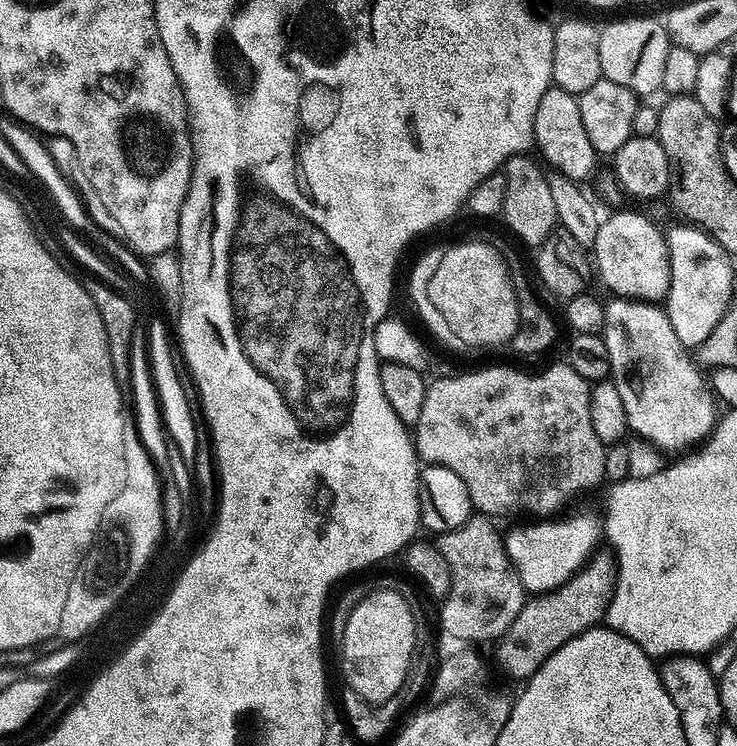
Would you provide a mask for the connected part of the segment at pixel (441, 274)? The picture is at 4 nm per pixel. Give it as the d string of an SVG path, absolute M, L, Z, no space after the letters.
M468 240L465 244L453 243L449 247L449 254L445 256L444 264L432 282L432 298L444 316L447 316L452 328L464 337L464 346L492 348L495 344L507 345L520 321L513 273L508 273L508 264L500 257L499 250L480 240Z

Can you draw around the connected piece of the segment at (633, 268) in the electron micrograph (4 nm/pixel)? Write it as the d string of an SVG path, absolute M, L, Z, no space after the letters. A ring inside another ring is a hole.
M640 212L605 215L600 222L594 251L598 276L619 297L645 302L660 302L667 297L672 277L668 238L650 217L643 216Z

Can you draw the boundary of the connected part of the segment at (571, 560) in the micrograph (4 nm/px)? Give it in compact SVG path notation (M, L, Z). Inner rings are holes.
M576 512L573 516L556 519L558 518L540 518L535 522L528 522L532 524L520 524L517 528L510 529L504 536L504 548L525 593L545 594L556 591L576 575L601 547L600 516L591 516L588 512Z

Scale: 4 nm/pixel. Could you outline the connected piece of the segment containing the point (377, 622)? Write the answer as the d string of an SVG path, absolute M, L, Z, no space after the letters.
M381 587L358 602L346 618L346 630L338 644L344 684L372 705L382 704L398 694L406 681L414 651L414 605L400 592Z

